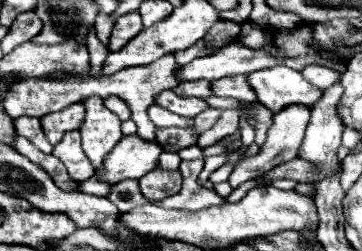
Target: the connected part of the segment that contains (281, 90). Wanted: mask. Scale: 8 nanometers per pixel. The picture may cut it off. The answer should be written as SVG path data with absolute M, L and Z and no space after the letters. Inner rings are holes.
M284 65L260 69L260 73L250 73L248 83L254 89L258 101L272 113L278 113L292 103L312 107L322 95L322 89L310 85L300 71Z

